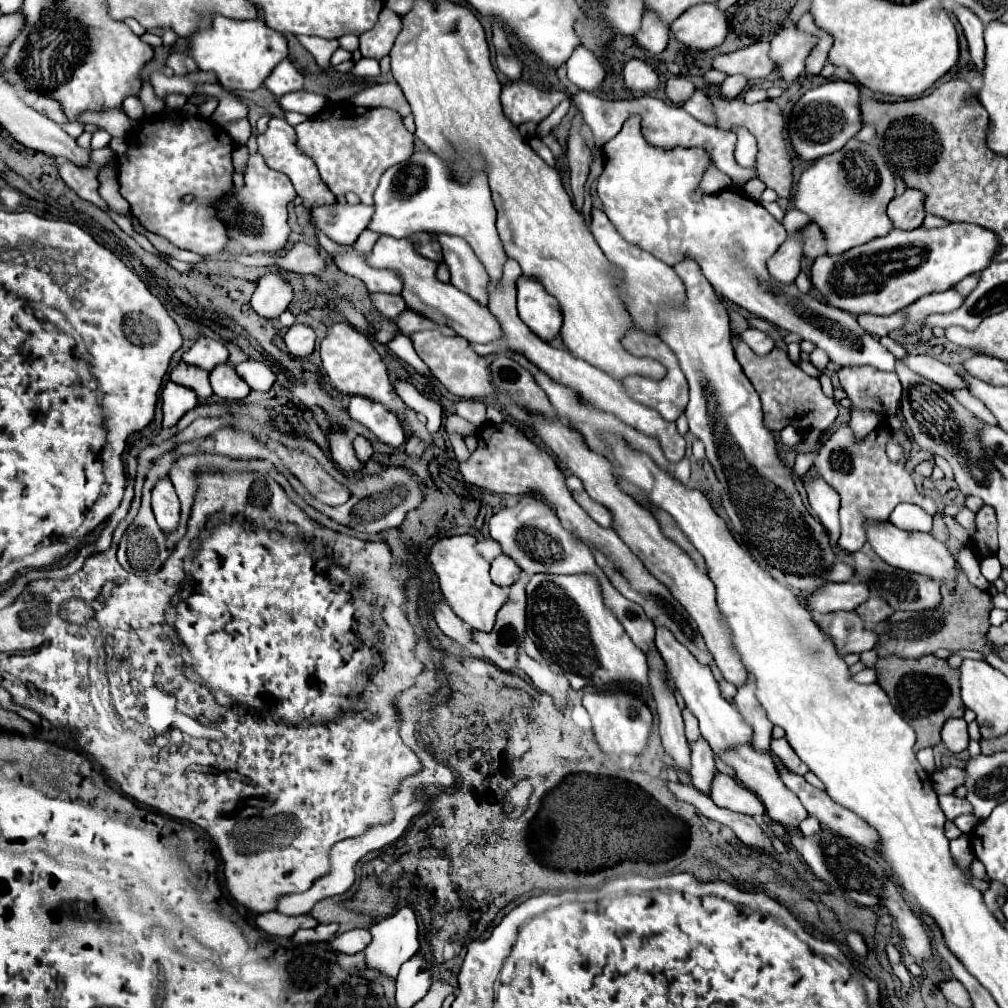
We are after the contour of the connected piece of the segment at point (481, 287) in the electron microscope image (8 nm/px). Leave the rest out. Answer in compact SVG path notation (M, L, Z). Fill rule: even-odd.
M437 234L437 240L441 242L443 258L451 272L451 284L461 292L473 296L473 300L477 300L481 306L487 306L489 276L485 274L483 264L469 248L469 244L463 242L463 238L449 234Z

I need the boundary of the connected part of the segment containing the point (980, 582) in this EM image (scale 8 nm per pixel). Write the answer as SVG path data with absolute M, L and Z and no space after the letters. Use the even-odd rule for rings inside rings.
M967 544L961 546L959 556L957 556L957 562L959 562L959 566L965 570L965 574L967 574L967 578L969 578L971 584L975 584L975 586L981 588L981 590L989 590L989 582L987 582L987 580L983 578L983 574L979 572L979 560L977 560L977 556L967 548Z

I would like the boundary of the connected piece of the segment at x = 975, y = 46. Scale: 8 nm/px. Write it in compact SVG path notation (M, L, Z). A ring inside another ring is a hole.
M963 6L953 8L953 14L961 22L963 32L965 32L965 38L969 42L971 58L977 64L979 74L983 74L983 52L985 52L985 46L983 46L983 30L985 30L985 26L981 24L981 20L975 14L971 14L971 10L967 10Z

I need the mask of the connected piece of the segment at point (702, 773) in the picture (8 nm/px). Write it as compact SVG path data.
M701 736L697 742L691 742L691 778L693 778L693 786L701 792L709 792L711 786L711 778L715 776L717 768L713 762L713 752L709 748L709 742Z

